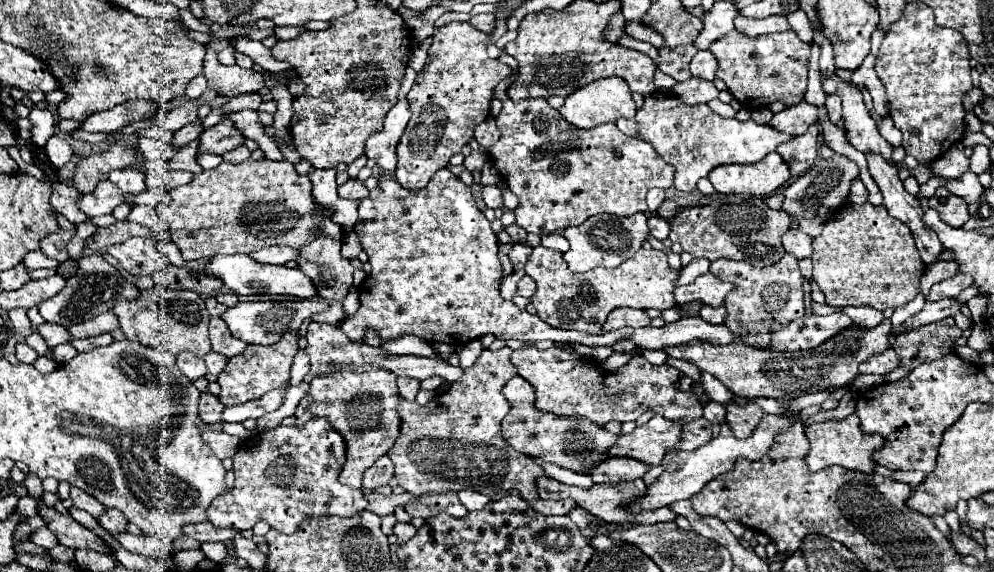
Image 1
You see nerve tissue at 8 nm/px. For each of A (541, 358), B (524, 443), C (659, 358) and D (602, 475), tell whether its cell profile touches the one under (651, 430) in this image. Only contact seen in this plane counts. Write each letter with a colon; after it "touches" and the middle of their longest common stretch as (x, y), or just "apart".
A: touches (667, 418)
B: touches (612, 446)
C: apart
D: touches (632, 458)

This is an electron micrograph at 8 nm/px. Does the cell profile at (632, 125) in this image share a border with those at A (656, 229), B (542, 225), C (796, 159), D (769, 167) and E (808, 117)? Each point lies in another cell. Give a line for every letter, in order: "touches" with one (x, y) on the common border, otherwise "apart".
A: apart
B: touches (651, 146)
C: touches (782, 144)
D: touches (740, 163)
E: touches (781, 130)

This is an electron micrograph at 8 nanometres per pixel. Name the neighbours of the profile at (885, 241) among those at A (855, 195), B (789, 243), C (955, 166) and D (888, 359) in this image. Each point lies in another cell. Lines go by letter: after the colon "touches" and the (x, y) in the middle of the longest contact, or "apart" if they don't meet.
A: touches (859, 204)
B: touches (812, 248)
C: apart
D: apart

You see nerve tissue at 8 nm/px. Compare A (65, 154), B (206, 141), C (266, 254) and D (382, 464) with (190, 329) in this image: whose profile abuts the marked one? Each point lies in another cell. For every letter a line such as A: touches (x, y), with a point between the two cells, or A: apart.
A: apart
B: apart
C: apart
D: apart

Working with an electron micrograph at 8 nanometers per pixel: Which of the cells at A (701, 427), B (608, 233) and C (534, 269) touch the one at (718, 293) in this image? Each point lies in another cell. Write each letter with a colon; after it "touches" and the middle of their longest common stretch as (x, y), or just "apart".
A: apart
B: apart
C: touches (673, 296)

